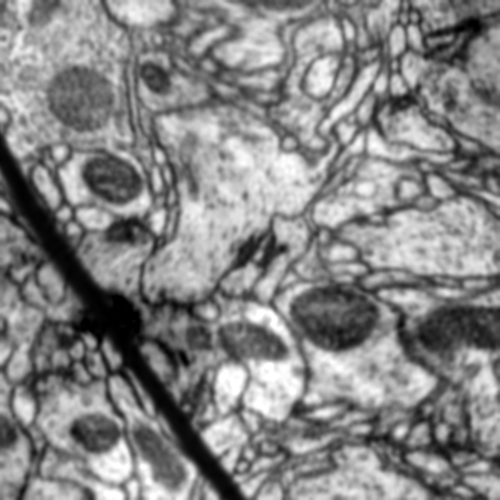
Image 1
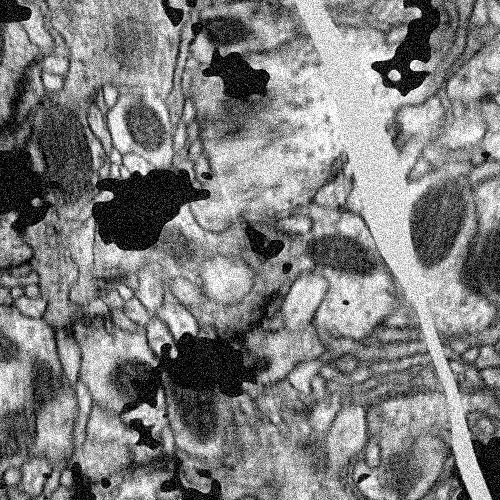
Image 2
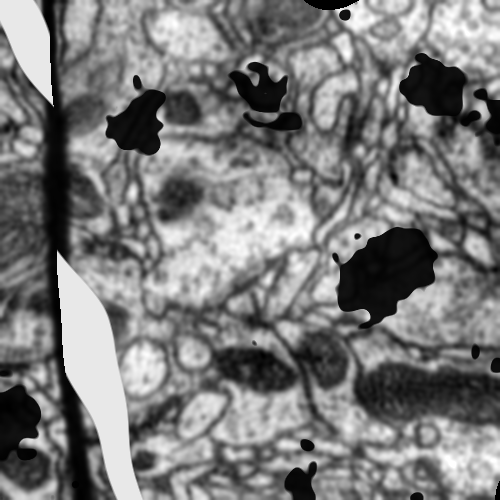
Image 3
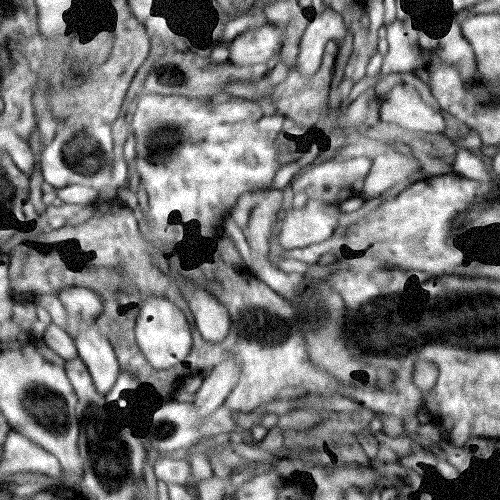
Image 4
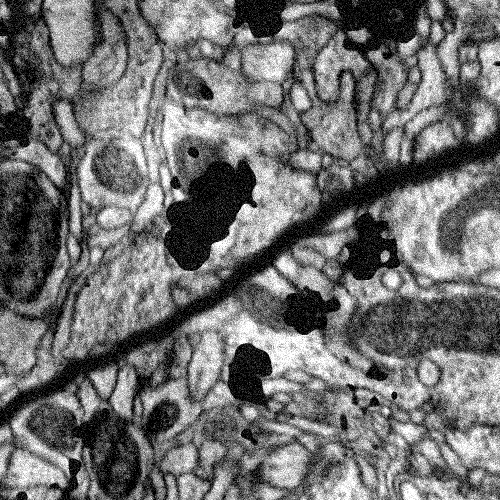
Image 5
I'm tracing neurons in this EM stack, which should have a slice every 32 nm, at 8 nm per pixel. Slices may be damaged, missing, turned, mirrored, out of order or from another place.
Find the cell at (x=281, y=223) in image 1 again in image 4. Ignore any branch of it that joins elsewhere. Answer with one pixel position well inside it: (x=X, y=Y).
(x=257, y=239)

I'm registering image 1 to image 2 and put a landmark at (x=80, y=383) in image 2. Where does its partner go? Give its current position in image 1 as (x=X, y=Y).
(x=33, y=432)

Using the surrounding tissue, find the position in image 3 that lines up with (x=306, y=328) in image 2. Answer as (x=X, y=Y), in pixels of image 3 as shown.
(x=200, y=436)

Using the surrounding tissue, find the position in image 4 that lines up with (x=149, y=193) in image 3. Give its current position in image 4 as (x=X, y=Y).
(x=143, y=141)

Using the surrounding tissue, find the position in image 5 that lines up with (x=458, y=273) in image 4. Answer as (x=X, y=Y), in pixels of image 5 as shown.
(x=457, y=280)

